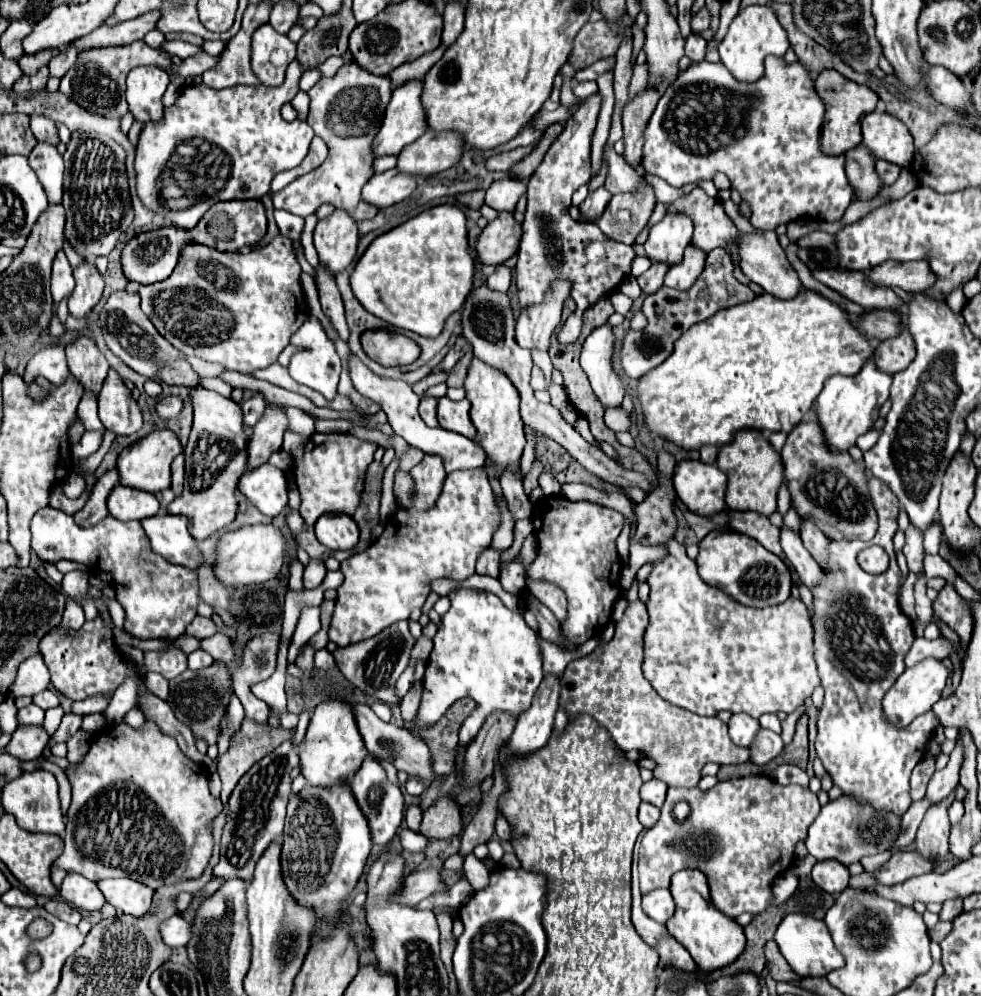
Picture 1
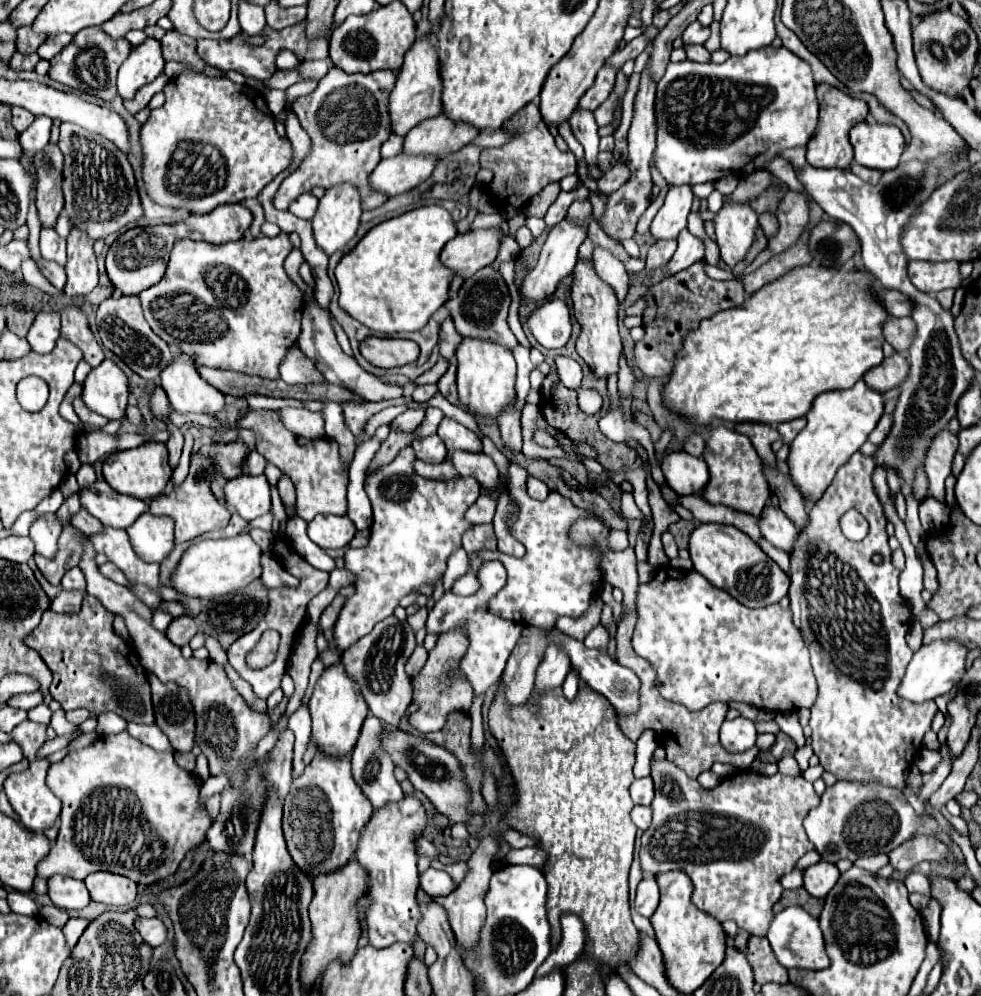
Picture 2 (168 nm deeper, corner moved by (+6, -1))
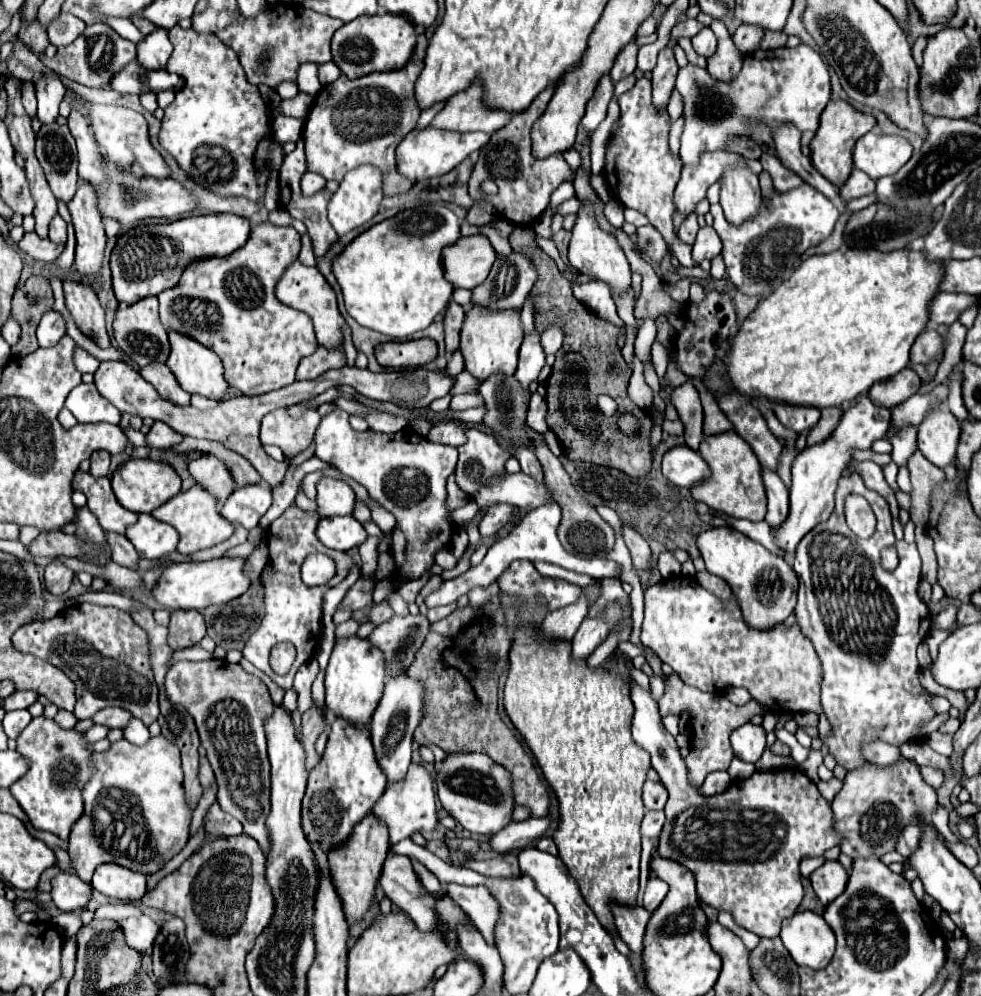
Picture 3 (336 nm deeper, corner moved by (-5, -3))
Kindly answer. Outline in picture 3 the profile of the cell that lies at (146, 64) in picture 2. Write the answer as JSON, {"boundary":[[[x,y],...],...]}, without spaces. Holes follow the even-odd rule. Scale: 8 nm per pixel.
{"boundary":[[[155,27],[143,41],[137,43],[137,61],[147,69],[163,69],[171,57],[173,45],[167,37],[167,29]]]}

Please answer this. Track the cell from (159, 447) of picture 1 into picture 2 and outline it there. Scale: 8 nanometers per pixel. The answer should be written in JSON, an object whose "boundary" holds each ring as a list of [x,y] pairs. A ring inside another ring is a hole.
{"boundary":[[[150,441],[150,443],[144,443],[136,449],[112,453],[104,461],[102,473],[104,473],[104,479],[110,483],[110,487],[118,493],[132,495],[132,497],[138,497],[138,499],[156,497],[164,491],[164,487],[168,485],[170,475],[172,475],[172,469],[168,465],[168,449],[166,449],[164,443]]]}

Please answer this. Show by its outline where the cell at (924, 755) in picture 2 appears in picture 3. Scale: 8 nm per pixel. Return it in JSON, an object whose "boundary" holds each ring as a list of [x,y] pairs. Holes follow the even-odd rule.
{"boundary":[[[921,767],[921,775],[923,775],[923,781],[927,783],[927,785],[931,785],[935,791],[941,787],[941,783],[943,783],[943,773],[941,771],[937,771],[937,769],[933,769],[933,767]]]}

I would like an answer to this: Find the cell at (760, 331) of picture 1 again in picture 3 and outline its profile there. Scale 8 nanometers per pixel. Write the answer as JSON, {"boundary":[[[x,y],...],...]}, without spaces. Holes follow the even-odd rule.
{"boundary":[[[837,249],[833,253],[809,257],[807,261],[801,263],[801,267],[787,281],[783,281],[767,299],[763,299],[759,303],[759,307],[745,319],[745,323],[737,331],[737,335],[731,343],[731,353],[725,357],[733,389],[743,393],[745,397],[753,397],[755,393],[759,393],[769,401],[785,401],[791,405],[811,405],[811,407],[819,407],[819,409],[849,403],[851,399],[869,391],[873,383],[889,379],[909,365],[909,349],[911,349],[913,341],[929,327],[927,305],[931,303],[931,297],[935,297],[935,293],[939,293],[943,275],[945,275],[945,263],[927,261],[923,251],[913,251],[913,249],[897,249],[891,253],[877,253],[877,251],[863,253],[863,249],[845,249],[845,251]]]}

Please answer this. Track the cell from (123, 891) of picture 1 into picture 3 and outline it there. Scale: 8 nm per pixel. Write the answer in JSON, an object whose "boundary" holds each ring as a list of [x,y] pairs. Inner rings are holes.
{"boundary":[[[111,863],[95,869],[91,885],[103,895],[121,901],[137,901],[145,895],[145,875]]]}

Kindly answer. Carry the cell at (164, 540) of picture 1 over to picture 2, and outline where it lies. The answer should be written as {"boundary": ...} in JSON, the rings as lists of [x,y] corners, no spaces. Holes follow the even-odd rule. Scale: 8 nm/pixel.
{"boundary":[[[142,513],[128,529],[130,543],[136,555],[146,563],[164,561],[174,549],[174,519]]]}

